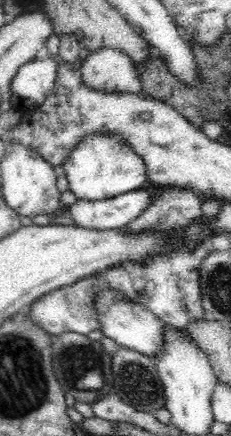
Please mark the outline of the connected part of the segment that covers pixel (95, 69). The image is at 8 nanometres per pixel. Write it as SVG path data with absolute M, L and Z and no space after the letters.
M99 48L82 61L80 66L83 84L96 91L142 94L139 65L127 53L115 48Z

